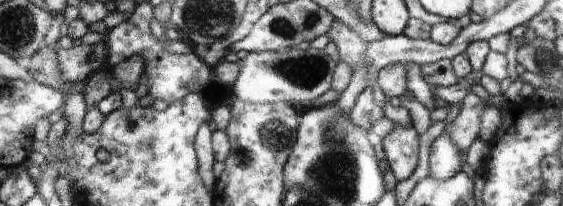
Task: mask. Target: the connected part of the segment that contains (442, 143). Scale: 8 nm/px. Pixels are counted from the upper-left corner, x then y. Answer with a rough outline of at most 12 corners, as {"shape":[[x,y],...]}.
{"shape":[[444,129],[430,146],[429,176],[462,171],[462,150]]}

